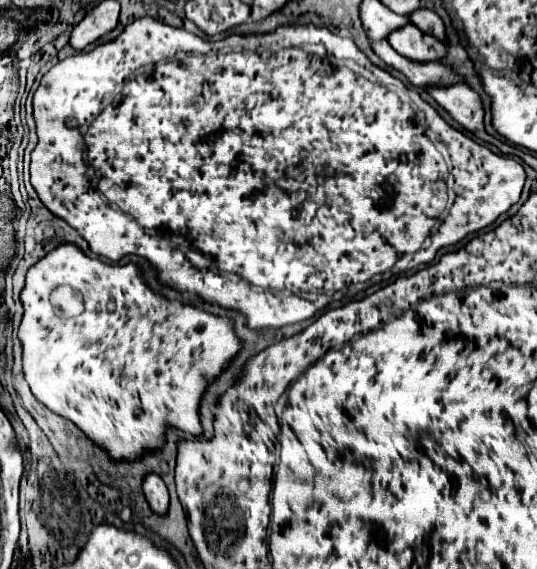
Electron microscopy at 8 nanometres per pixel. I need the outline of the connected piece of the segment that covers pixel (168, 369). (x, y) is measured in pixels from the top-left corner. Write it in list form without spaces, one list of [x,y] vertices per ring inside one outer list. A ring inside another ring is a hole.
[[[61,243],[61,245],[57,245],[51,253],[47,253],[33,267],[29,267],[27,277],[25,277],[25,287],[21,291],[21,303],[23,303],[25,313],[23,313],[17,337],[21,341],[23,377],[25,377],[27,385],[31,387],[33,395],[37,399],[41,399],[41,403],[45,403],[45,407],[49,411],[53,411],[55,415],[75,423],[85,433],[85,437],[91,439],[97,447],[105,449],[107,455],[113,461],[131,461],[133,463],[133,461],[139,461],[147,453],[161,451],[165,447],[165,443],[167,443],[167,437],[165,437],[167,427],[175,427],[175,429],[181,429],[181,431],[191,433],[191,435],[203,435],[203,427],[201,427],[201,419],[199,419],[201,397],[207,391],[207,387],[229,367],[229,363],[235,359],[235,355],[243,347],[239,337],[235,335],[235,325],[229,321],[229,317],[215,315],[215,313],[209,313],[209,311],[203,311],[203,309],[197,309],[197,307],[191,307],[191,305],[183,305],[183,303],[175,305],[171,301],[167,301],[165,297],[161,297],[159,293],[151,291],[145,285],[143,277],[141,277],[141,269],[133,267],[133,263],[129,263],[125,267],[119,267],[119,265],[109,265],[109,263],[104,263],[99,259],[91,259],[75,243]],[[59,285],[69,285],[69,287],[73,287],[75,291],[79,291],[83,295],[85,311],[81,315],[67,317],[67,315],[57,315],[55,313],[53,305],[49,303],[49,295]],[[105,359],[133,359],[133,363],[105,363]]]

